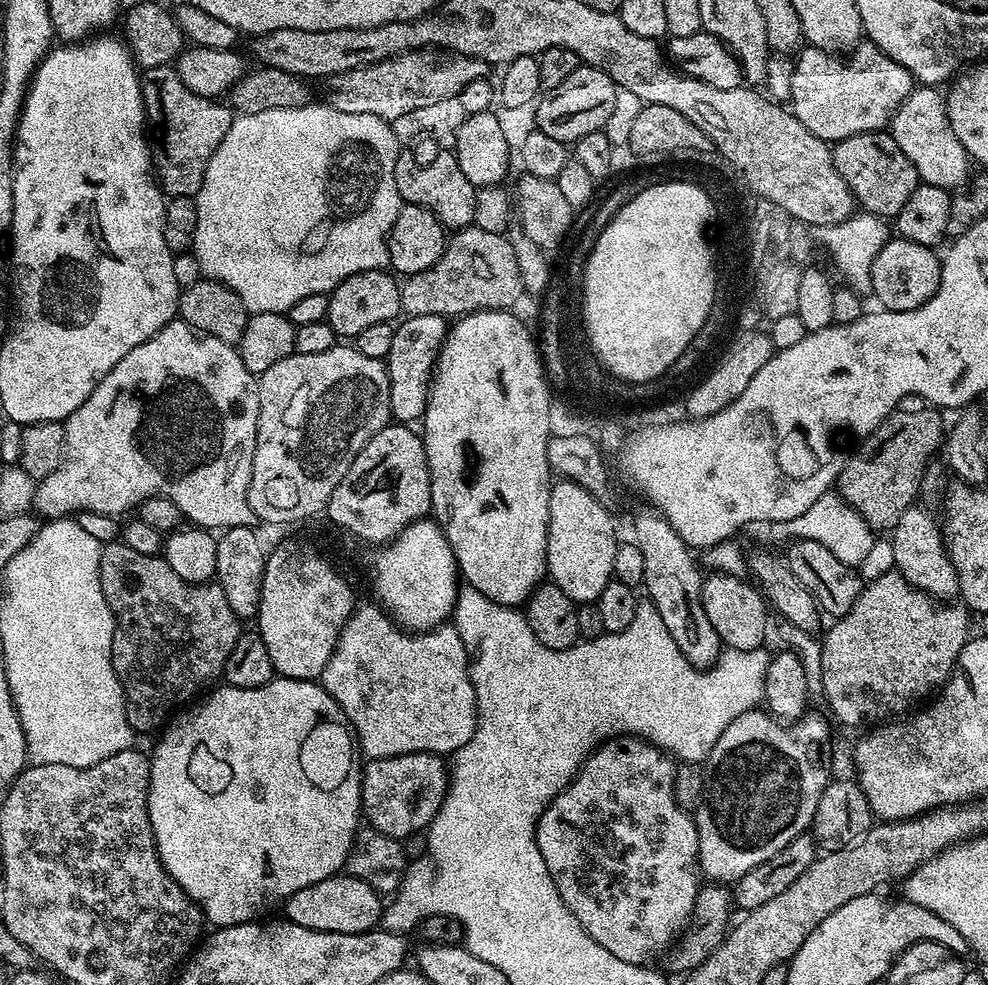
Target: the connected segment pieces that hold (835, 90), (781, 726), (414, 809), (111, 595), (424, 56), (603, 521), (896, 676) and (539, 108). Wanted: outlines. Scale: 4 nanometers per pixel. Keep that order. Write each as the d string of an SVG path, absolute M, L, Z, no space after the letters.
M861 42L851 49L848 58L843 64L839 55L811 46L801 47L795 57L790 111L810 134L829 142L887 129L892 115L914 87L906 66L894 62L894 58L887 56L877 44Z
M753 710L742 714L730 726L726 726L726 730L722 730L722 738L718 738L718 742L714 742L714 750L710 750L708 759L702 768L704 795L701 796L700 803L694 809L694 819L698 830L700 871L709 881L735 882L740 880L750 870L754 870L754 866L766 862L766 858L774 858L774 854L778 854L778 850L782 850L787 844L794 842L794 838L805 835L809 831L814 818L814 810L818 810L818 798L822 798L822 790L826 790L830 779L828 771L832 768L832 728L822 717L812 715L806 714L801 720L794 721L793 724L785 724L767 711Z
M435 752L368 760L360 773L360 811L367 827L401 842L415 832L423 833L446 798L449 779L445 757Z
M122 542L105 543L103 548L112 552L112 564L104 572L102 594L116 617L112 665L124 691L126 718L133 733L155 733L169 719L171 708L186 703L195 692L203 693L223 677L224 663L230 658L230 650L234 650L234 642L238 642L242 622L230 610L230 602L226 602L220 584L187 584L160 556L141 557Z
M420 49L329 77L327 84L331 96L328 100L333 108L343 113L374 114L391 122L408 111L459 96L467 83L487 77L488 72L490 66L484 60L440 50Z
M557 479L550 490L550 506L548 507L548 555L547 575L551 583L556 584L576 601L577 605L595 602L606 590L606 586L614 579L614 554L618 537L616 537L616 524L613 513L607 512L594 497L587 493L582 486L575 484L572 480Z
M893 570L887 572L885 575L877 576L875 579L869 581L862 589L855 600L854 606L851 607L847 615L839 617L833 624L835 624L821 639L822 644L822 684L823 697L828 704L833 714L844 724L848 726L876 726L881 723L891 721L892 719L905 715L912 700L922 699L926 697L932 690L937 691L943 687L945 681L951 676L953 669L956 667L958 654L962 650L962 646L968 643L970 639L970 631L968 632L968 616L969 611L956 602L938 603L932 597L928 596L917 588L910 586L908 582Z
M581 66L566 78L556 88L547 89L546 94L539 97L535 105L535 127L549 138L572 146L578 138L586 138L586 134L603 132L606 122L610 122L610 113L614 111L616 84L606 74L597 68Z

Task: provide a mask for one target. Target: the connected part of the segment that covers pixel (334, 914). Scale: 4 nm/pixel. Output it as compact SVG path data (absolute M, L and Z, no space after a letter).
M337 874L318 882L314 886L306 886L306 890L298 890L282 905L282 912L287 919L298 926L306 926L319 932L334 934L362 934L371 932L381 923L381 893L373 890L366 882L347 874Z

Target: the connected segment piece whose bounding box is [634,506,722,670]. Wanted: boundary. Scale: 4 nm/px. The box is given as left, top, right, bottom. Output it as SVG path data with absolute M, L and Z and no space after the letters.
M644 506L644 509L636 516L636 536L634 543L638 550L642 550L642 559L646 574L642 585L643 591L648 591L647 599L662 614L662 622L666 622L666 630L670 630L670 638L678 646L678 650L694 665L695 668L709 669L720 657L722 645L718 638L718 630L714 630L714 625L710 623L710 618L706 618L706 610L702 607L702 568L694 557L693 549L688 547L686 541L679 536L670 526L670 522L664 519L655 508Z

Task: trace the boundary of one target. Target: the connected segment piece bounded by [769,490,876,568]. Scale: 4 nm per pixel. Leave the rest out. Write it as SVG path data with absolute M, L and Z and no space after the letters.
M832 490L818 498L805 514L796 519L773 521L769 528L771 538L781 546L793 540L819 542L840 562L851 568L858 568L866 560L876 539L875 531L862 516L841 499L839 493Z

